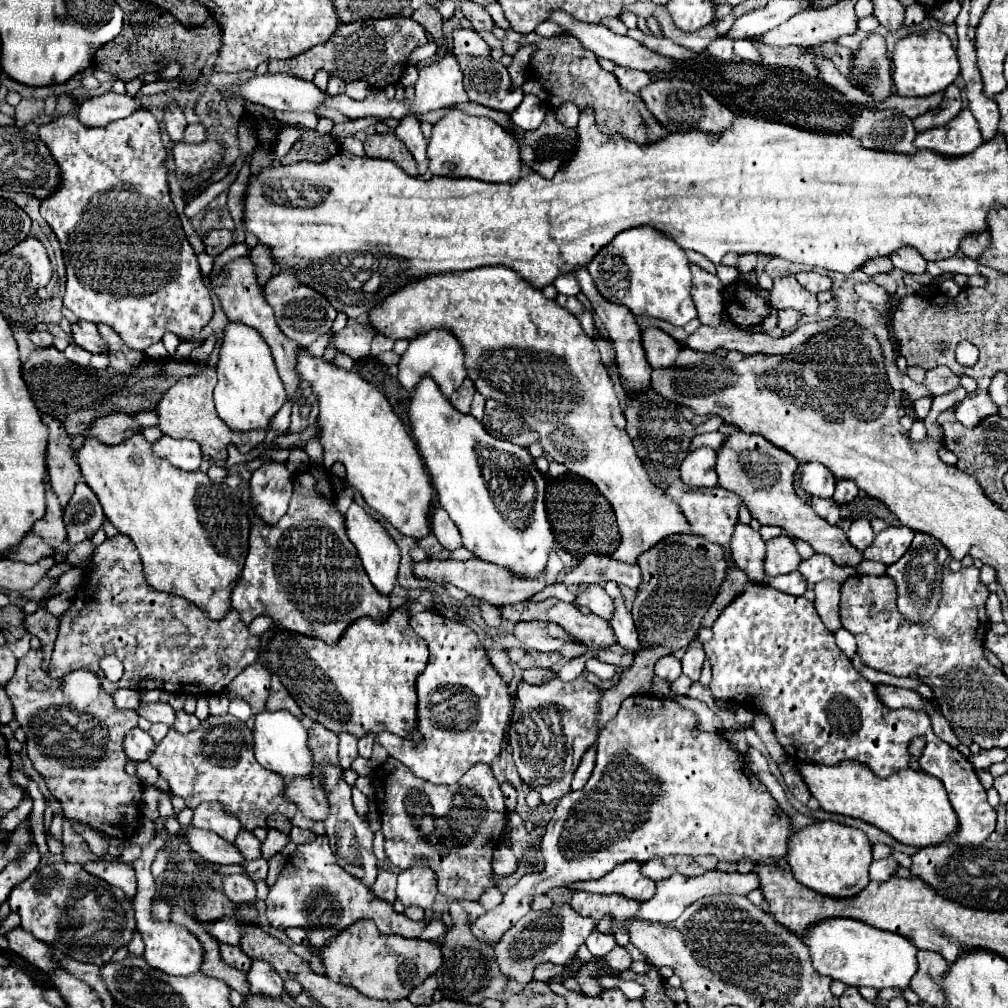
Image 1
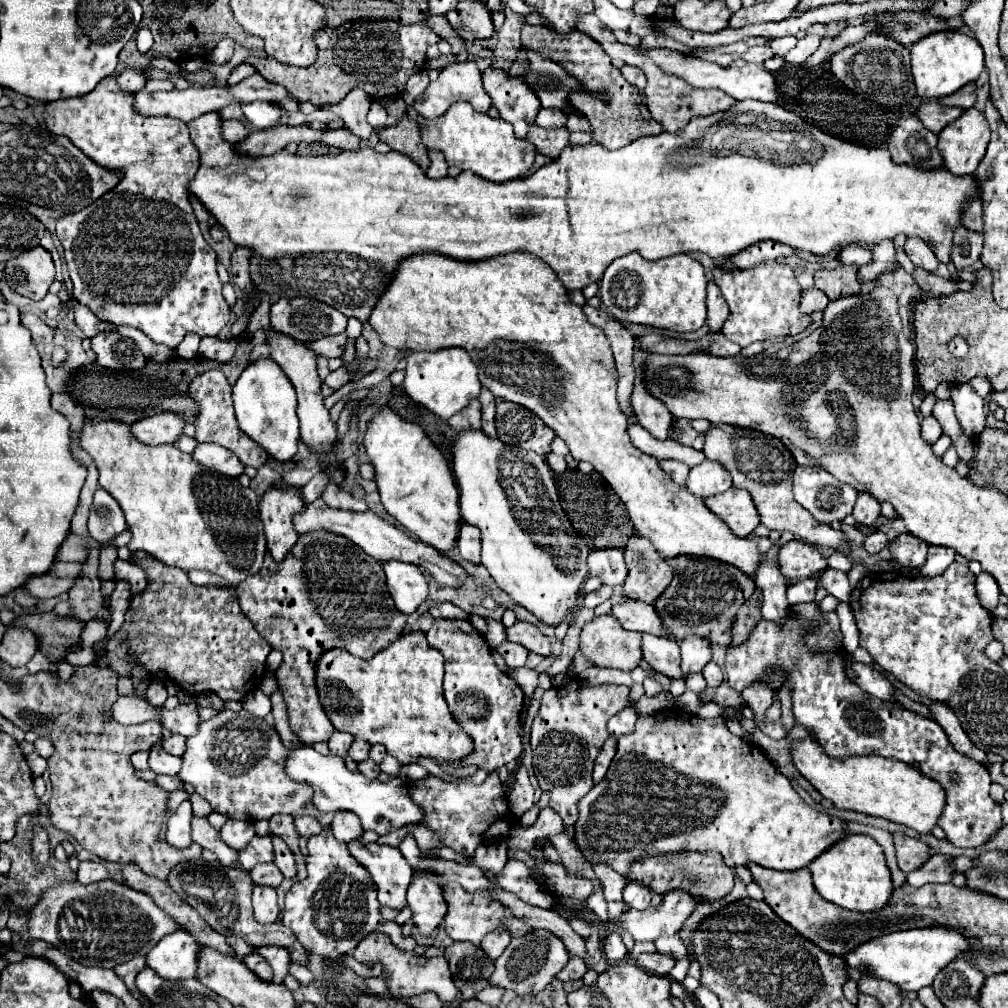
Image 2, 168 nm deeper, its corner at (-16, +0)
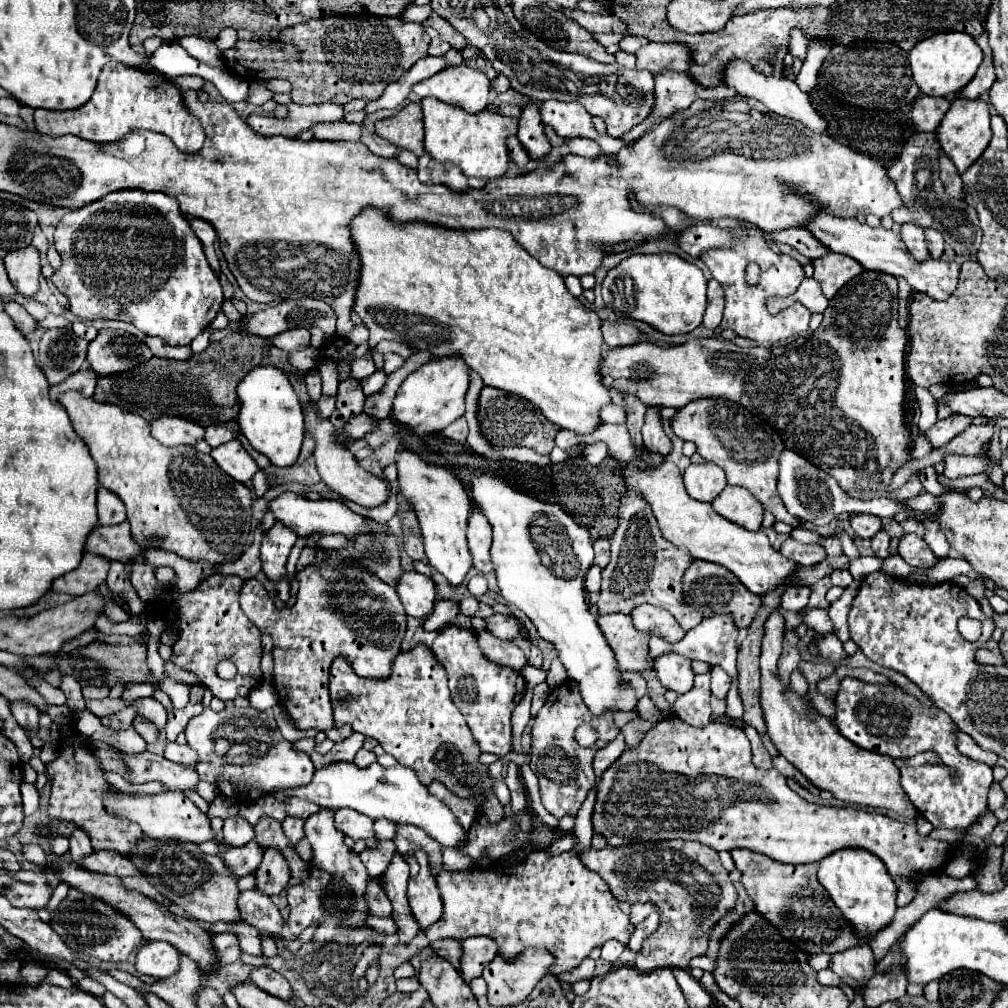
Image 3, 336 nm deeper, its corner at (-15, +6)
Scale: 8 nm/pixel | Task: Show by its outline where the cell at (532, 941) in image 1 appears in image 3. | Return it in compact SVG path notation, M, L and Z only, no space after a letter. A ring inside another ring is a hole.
M527 948L515 960L509 960L509 962L503 956L495 956L483 970L483 978L489 988L487 990L489 1004L511 1006L515 1002L523 1002L523 998L527 998L527 994L531 994L531 990L539 984L539 980L549 972L553 962L555 962L553 954L543 948Z

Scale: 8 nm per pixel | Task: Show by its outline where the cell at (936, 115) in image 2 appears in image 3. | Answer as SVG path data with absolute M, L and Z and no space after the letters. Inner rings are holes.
M919 96L915 98L911 108L911 120L921 132L935 132L947 110L949 110L947 98Z

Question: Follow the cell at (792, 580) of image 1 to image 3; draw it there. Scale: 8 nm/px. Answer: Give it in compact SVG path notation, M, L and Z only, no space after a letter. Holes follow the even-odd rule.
M793 586L781 596L781 608L783 610L793 610L793 612L803 610L809 602L809 594L811 594L809 586Z

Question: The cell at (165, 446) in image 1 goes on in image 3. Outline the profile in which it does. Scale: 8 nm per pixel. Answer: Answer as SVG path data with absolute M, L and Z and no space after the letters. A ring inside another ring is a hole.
M237 438L211 448L211 458L219 464L223 472L227 472L231 478L239 482L249 482L253 474L259 470L255 460L245 452Z

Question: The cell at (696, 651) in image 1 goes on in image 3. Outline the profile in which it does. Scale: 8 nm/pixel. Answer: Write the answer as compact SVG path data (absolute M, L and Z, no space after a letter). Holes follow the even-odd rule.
M711 666L711 692L717 698L725 698L729 686L731 686L731 678L727 676L727 672L721 666Z

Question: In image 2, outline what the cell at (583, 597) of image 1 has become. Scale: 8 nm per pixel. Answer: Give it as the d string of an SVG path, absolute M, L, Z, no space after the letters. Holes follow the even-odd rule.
M620 600L612 606L612 614L626 630L670 638L668 632L664 632L664 624L660 624L660 618L654 606L650 604L644 604L638 600Z

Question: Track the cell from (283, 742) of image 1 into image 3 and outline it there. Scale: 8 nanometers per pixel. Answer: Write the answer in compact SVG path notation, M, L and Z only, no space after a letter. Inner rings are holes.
M331 762L315 768L315 776L307 786L291 789L287 794L277 794L277 800L285 796L309 800L321 810L353 808L361 814L367 814L371 820L387 818L395 824L413 824L425 830L433 840L443 846L457 846L459 842L467 840L465 830L459 828L459 822L451 814L451 810L427 792L427 788L419 782L417 774L411 768L405 768L401 764L393 768L383 768L375 762L367 768L359 768L355 762Z

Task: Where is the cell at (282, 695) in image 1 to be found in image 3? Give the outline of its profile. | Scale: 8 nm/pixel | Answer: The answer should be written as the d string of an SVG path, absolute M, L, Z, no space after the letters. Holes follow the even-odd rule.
M331 558L313 560L313 564L305 566L297 572L297 598L293 608L277 608L269 592L263 586L247 586L241 588L241 608L247 618L259 628L271 634L273 638L273 658L275 658L275 690L281 698L281 704L289 712L293 724L299 730L331 730L333 710L327 694L327 678L329 666L337 656L349 658L355 672L365 678L385 678L391 672L391 658L401 650L401 640L405 634L407 614L393 590L393 586L385 584L377 574L365 570L355 560Z

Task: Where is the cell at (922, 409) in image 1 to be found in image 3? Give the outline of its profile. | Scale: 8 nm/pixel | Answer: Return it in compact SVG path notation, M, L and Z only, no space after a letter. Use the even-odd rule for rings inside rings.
M932 466L921 471L920 479L924 490L933 496L937 497L943 492L943 486L937 481L937 473Z

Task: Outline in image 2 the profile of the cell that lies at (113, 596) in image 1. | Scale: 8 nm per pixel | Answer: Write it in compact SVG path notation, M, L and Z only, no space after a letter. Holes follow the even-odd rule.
M134 552L134 556L136 556L134 564L140 564L148 574L148 586L144 592L132 596L124 626L118 634L106 640L108 652L106 658L98 660L98 664L102 668L112 668L120 676L130 676L132 670L130 656L128 656L130 650L132 658L140 660L150 674L166 672L190 696L214 692L222 700L242 700L248 692L258 690L262 676L266 672L266 656L270 654L272 648L256 632L250 620L240 612L236 590L232 586L220 588L214 584L196 586L188 580L188 574L180 568L164 566L162 562L150 558L144 552Z

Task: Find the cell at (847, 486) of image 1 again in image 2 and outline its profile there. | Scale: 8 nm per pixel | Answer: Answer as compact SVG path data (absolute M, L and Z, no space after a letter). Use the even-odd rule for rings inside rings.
M866 492L864 494L858 494L856 508L854 508L852 516L856 518L856 524L858 526L874 528L878 524L878 518L880 518L880 502L876 498L868 496Z

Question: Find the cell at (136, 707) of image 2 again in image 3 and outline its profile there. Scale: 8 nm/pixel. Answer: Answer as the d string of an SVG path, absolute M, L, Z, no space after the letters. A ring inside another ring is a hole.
M103 698L103 700L87 700L87 710L91 710L95 716L111 716L123 708L129 708L133 702L127 702L123 698Z

